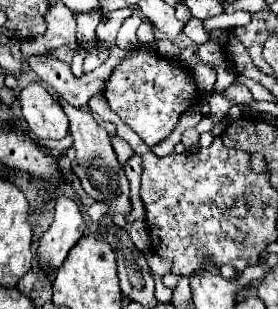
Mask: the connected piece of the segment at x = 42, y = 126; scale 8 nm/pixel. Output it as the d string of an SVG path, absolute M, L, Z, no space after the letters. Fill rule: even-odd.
M30 83L18 95L22 117L40 139L62 139L68 133L68 117L60 101L42 85Z

